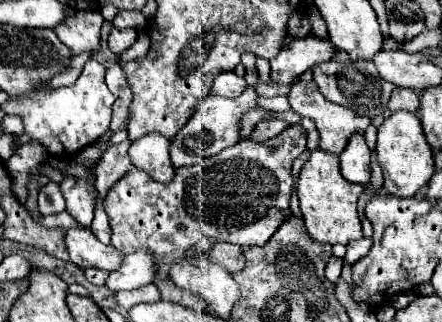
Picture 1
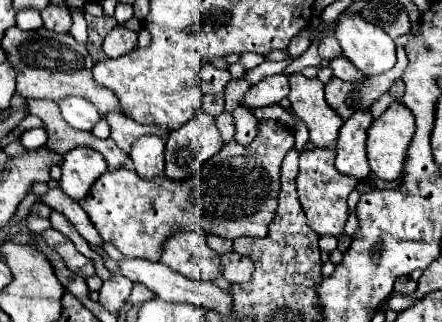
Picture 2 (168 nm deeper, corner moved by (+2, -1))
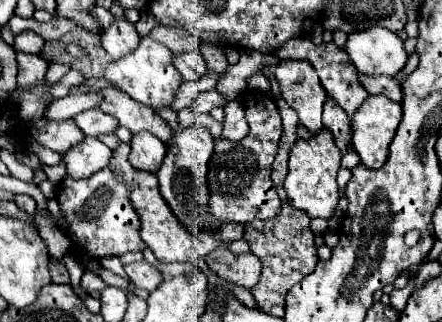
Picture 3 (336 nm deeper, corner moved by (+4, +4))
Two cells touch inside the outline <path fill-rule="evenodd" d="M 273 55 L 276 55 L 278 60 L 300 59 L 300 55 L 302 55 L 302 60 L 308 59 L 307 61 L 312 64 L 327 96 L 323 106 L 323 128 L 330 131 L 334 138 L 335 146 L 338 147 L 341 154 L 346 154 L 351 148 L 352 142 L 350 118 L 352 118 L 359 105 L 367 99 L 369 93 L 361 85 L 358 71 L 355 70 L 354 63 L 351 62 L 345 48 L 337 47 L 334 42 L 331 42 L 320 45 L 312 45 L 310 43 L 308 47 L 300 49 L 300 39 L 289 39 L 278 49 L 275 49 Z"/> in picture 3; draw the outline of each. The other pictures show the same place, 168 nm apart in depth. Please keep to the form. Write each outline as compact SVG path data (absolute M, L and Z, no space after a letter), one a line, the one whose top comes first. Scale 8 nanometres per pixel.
M289 39L278 49L275 49L273 55L276 55L278 60L300 59L300 55L302 55L302 60L308 59L307 61L312 64L318 78L320 78L320 84L322 84L323 90L326 91L327 98L334 99L335 103L338 103L338 106L346 111L349 118L352 118L359 105L368 97L369 93L361 85L358 71L355 70L354 63L351 62L347 51L345 51L345 48L337 47L334 42L320 45L310 43L308 47L300 49L300 39Z
M327 98L323 106L323 128L330 131L335 146L341 154L346 154L351 148L351 120L346 111L335 103L334 99Z

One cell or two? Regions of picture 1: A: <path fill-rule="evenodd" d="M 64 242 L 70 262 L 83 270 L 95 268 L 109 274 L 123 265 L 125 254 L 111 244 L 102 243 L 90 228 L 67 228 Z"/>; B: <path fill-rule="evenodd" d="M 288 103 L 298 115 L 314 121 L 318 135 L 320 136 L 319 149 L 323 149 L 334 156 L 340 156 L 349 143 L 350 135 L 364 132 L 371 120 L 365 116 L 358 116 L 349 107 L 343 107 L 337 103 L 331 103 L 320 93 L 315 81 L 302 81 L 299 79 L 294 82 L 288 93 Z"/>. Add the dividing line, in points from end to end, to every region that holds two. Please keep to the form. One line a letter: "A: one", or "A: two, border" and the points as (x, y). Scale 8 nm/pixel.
A: one
B: one

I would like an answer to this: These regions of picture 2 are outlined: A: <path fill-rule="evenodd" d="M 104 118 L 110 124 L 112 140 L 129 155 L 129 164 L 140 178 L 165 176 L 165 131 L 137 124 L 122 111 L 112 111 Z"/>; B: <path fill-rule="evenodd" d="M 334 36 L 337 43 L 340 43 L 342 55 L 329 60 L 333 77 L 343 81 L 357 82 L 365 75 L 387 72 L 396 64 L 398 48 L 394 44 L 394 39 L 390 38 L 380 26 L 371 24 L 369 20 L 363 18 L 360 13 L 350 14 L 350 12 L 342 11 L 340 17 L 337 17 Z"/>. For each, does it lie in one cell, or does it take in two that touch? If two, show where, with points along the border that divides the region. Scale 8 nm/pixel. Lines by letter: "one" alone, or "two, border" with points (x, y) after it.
A: two, border (165, 137), (157, 133), (144, 134), (131, 145), (129, 154)
B: two, border (342, 55), (353, 65), (364, 75)

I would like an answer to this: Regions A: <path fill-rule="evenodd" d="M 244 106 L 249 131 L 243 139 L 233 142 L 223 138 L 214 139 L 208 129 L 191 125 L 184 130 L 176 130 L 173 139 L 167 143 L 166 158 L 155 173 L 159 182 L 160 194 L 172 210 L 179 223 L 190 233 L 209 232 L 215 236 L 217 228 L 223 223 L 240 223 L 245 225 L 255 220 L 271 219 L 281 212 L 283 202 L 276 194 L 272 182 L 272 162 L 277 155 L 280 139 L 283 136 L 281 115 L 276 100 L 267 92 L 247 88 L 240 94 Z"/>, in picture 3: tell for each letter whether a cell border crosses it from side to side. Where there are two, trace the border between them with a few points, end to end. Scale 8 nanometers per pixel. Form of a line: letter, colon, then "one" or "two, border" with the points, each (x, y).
A: two, border (214, 139), (208, 161), (207, 206), (208, 211), (221, 221)

